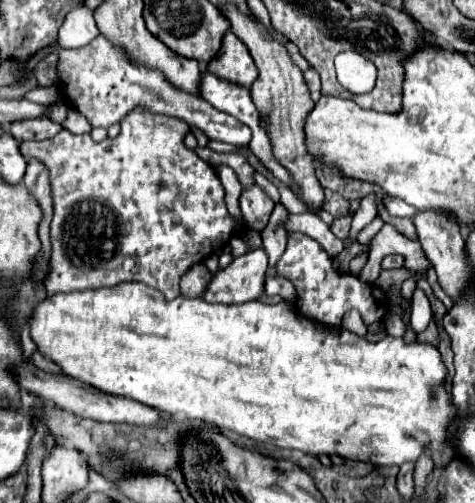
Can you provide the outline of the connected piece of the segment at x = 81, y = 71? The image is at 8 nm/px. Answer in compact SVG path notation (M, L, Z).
M103 35L93 39L89 45L79 49L61 49L59 53L59 75L61 75L61 93L77 111L81 111L93 127L109 127L119 123L127 113L137 107L149 109L151 113L163 113L185 121L191 129L203 131L209 139L247 147L251 143L251 129L239 123L235 117L217 111L201 97L191 97L175 89L165 77L155 69L143 69L131 65L121 49L115 49Z

